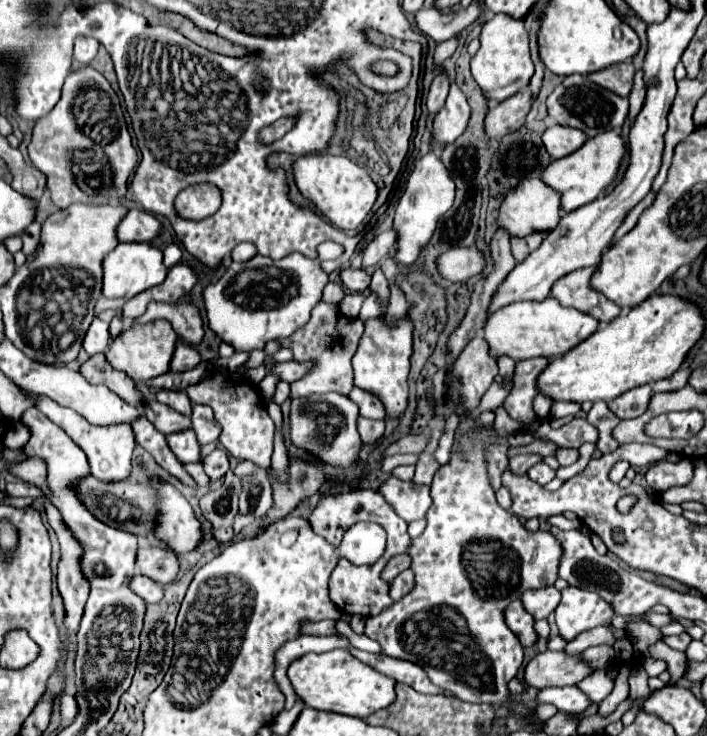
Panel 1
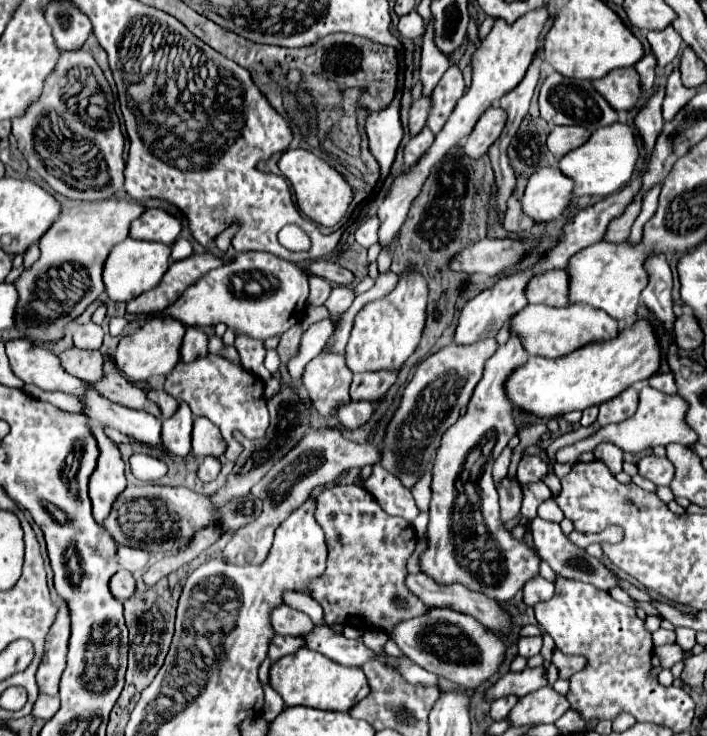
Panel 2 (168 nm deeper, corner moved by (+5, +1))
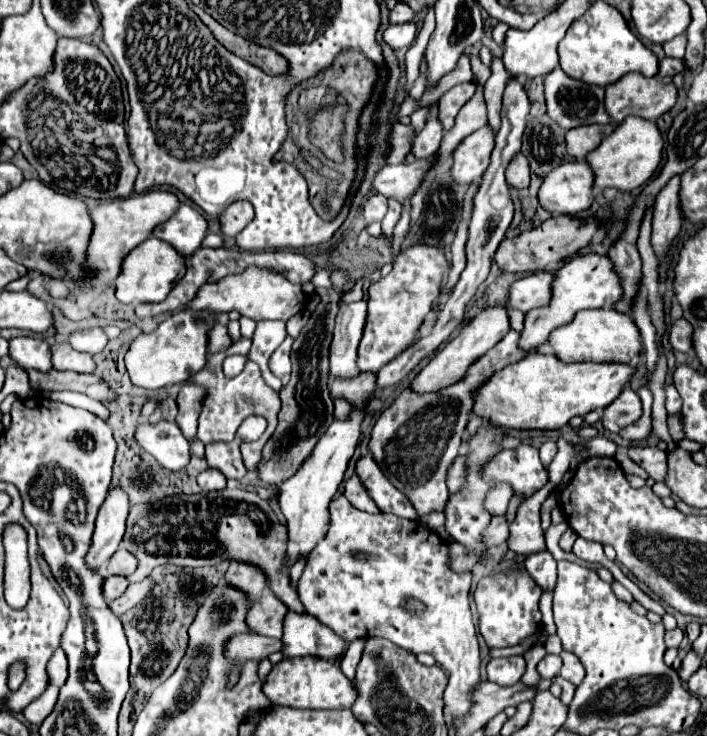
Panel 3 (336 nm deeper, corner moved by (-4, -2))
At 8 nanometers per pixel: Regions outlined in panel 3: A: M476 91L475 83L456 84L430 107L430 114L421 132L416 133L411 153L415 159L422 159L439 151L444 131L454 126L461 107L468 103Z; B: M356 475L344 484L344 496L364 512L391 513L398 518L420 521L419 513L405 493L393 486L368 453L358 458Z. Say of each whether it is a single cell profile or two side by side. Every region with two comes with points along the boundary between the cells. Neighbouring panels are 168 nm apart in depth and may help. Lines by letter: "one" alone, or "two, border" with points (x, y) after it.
A: two, border (437, 104), (437, 119), (444, 130)
B: two, border (356, 475), (360, 477), (360, 481), (376, 503), (379, 511)

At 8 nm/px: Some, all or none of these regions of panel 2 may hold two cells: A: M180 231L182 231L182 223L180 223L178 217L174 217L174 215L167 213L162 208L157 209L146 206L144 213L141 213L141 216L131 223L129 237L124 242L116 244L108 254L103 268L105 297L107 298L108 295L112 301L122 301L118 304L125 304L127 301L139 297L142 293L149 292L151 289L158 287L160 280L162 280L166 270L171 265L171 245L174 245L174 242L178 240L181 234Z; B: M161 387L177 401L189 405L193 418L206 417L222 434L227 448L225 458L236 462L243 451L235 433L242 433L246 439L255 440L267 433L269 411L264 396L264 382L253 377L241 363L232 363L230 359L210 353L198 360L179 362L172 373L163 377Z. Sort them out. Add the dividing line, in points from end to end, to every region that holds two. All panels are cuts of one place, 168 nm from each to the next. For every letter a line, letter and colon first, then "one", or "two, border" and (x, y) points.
A: two, border (129, 237), (159, 241), (170, 246)
B: one

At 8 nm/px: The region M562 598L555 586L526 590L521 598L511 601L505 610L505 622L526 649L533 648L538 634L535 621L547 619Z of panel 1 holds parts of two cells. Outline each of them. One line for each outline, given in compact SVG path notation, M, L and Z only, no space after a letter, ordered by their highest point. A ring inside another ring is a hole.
M555 586L545 588L529 589L521 595L520 600L524 610L532 614L535 621L539 619L547 619L559 605L562 598L560 591Z
M520 599L511 601L505 610L505 622L510 630L516 634L526 649L533 648L538 634L535 631L535 618L524 610Z

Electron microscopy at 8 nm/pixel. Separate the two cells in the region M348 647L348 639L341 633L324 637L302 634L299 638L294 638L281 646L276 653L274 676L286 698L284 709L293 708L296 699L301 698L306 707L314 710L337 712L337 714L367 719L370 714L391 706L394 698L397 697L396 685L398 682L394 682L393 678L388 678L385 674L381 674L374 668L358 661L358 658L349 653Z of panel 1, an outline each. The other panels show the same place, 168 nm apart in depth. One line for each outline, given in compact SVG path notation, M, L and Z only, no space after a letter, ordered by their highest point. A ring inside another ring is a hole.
M302 634L299 638L294 638L281 646L276 653L275 660L275 681L279 686L281 692L286 698L284 709L293 708L297 697L291 681L288 681L287 669L293 660L296 660L304 654L322 653L330 650L348 648L348 639L345 635L328 635L328 636L312 636L309 634Z
M348 648L304 654L291 662L287 677L306 707L361 719L367 719L370 714L391 706L397 697L398 682L358 661Z

